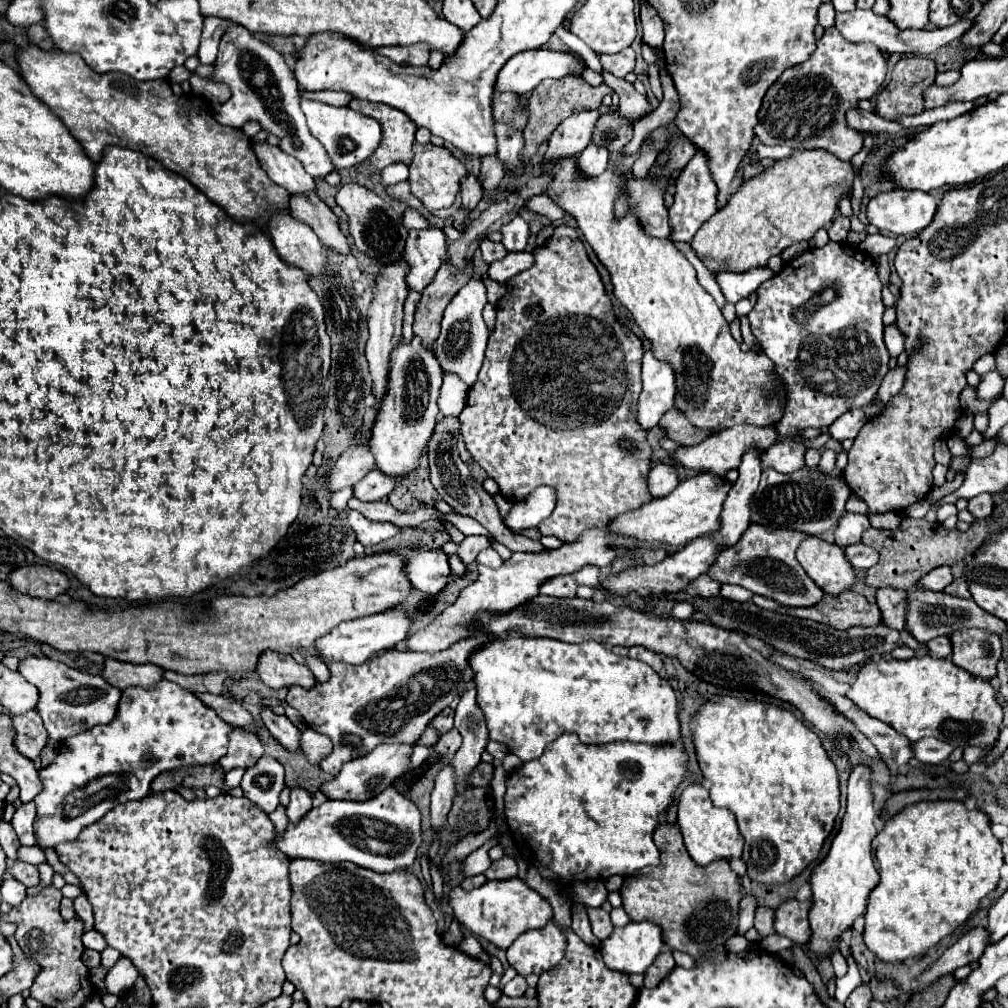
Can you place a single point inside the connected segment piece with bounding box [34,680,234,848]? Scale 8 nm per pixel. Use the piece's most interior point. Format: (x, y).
(158, 729)

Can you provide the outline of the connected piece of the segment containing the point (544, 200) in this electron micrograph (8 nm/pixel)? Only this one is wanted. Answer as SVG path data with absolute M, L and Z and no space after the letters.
M544 192L544 194L538 194L538 196L532 196L532 198L526 202L526 208L528 208L530 212L540 214L540 216L546 216L546 218L550 218L550 220L558 220L558 218L562 218L562 216L566 214L560 206L556 206L556 202L554 202L552 198L546 196L546 192Z

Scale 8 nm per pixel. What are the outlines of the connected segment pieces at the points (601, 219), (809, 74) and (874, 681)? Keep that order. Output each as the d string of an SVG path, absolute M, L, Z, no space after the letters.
M576 158L542 164L540 168L554 172L546 192L576 218L586 242L610 272L614 296L630 310L634 322L650 340L654 356L674 368L678 386L674 406L682 410L690 424L714 434L738 424L774 426L779 422L788 392L784 388L784 400L780 402L774 382L784 384L784 380L778 376L774 362L762 350L742 352L714 298L698 284L696 270L672 242L650 238L632 214L620 222L614 220L614 200L624 186L614 166L590 180L578 174Z
M834 26L826 28L816 44L818 48L810 60L786 68L768 88L754 132L766 146L822 148L840 160L852 160L862 150L864 138L862 132L846 124L846 112L858 108L860 100L870 100L878 92L886 78L886 60L874 44L850 44Z
M920 656L912 660L872 660L860 672L856 674L856 680L852 682L850 690L844 694L850 698L862 712L866 712L870 718L878 718L886 724L890 724L896 732L904 734L906 738L920 740L924 736L934 736L940 740L946 740L954 746L966 744L966 746L990 746L996 742L1000 734L1002 724L1002 706L994 700L996 690L986 682L980 680L966 670L954 666L952 662L944 658L930 658Z

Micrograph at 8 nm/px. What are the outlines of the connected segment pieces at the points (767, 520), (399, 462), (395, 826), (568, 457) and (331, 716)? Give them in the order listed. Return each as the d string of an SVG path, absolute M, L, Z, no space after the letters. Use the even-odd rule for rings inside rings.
M772 468L762 472L762 482L752 498L752 522L772 528L794 528L808 534L822 534L838 526L844 514L844 504L850 488L838 476L826 476L818 470L798 470L794 474L780 474Z
M412 336L412 342L400 340L400 344L390 354L386 396L380 402L370 438L370 448L376 456L376 466L380 472L402 478L418 468L418 460L424 454L436 426L442 376L444 372L434 352L424 348L418 336Z
M392 786L380 792L378 796L354 802L354 800L326 800L318 808L312 808L298 824L288 824L288 830L282 836L276 836L274 846L284 852L288 858L308 858L318 862L352 862L356 866L374 870L374 872L394 872L412 866L416 860L416 850L422 844L420 836L420 810L408 798L404 798Z
M556 226L552 236L548 238L548 242L544 246L536 248L532 254L534 254L534 264L528 270L518 272L516 276L512 276L506 282L506 294L502 296L502 300L496 306L496 328L490 334L486 358L478 372L478 380L468 390L468 404L460 414L460 422L462 422L462 436L464 436L468 452L486 470L486 474L496 480L496 484L500 486L500 494L504 498L508 498L510 502L524 500L526 494L530 494L540 484L548 484L548 486L556 488L558 504L556 504L554 512L550 514L550 518L546 518L540 524L540 532L552 534L552 536L560 538L562 542L570 542L570 540L576 540L580 532L594 528L594 526L604 528L618 514L636 510L644 502L650 500L650 494L646 488L646 476L650 470L650 446L646 442L646 432L636 422L636 402L638 402L638 394L642 390L640 364L642 364L644 348L642 348L642 342L638 340L638 336L634 336L626 326L622 326L616 320L612 302L604 292L598 270L590 262L580 238L578 238L578 246L576 246L576 230L574 228Z
M478 634L434 654L398 652L392 648L382 656L366 660L366 664L330 664L332 676L328 682L318 682L312 690L292 686L286 702L300 712L312 730L332 738L334 750L320 762L320 768L338 776L344 762L370 750L366 744L416 744L428 722L450 706L456 692L462 694L472 682L470 652L476 652L490 640L496 638Z

